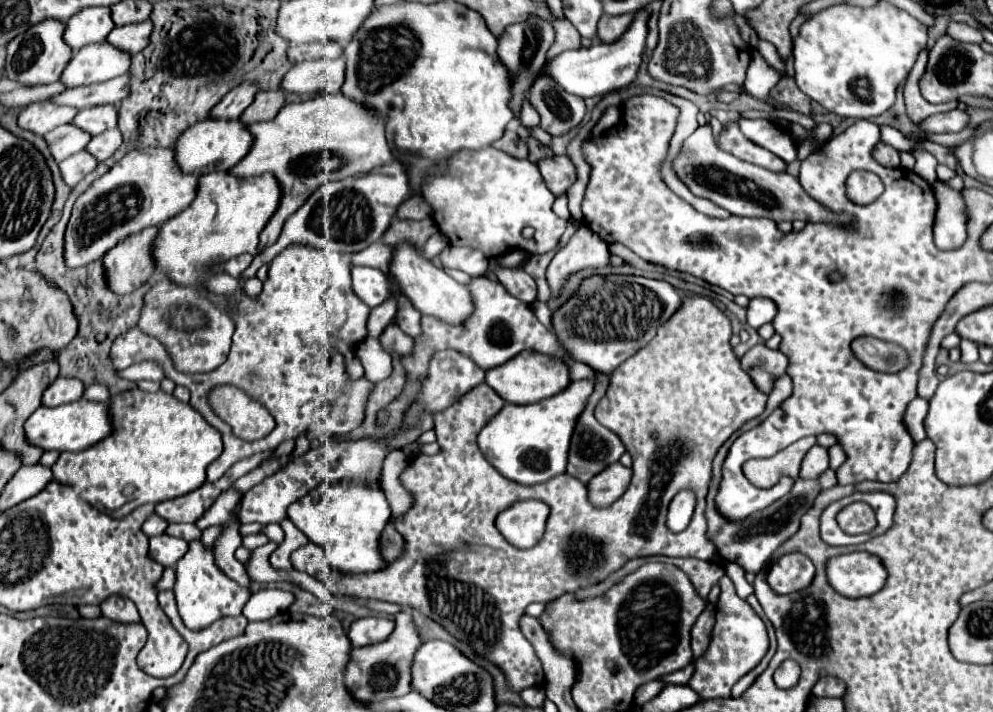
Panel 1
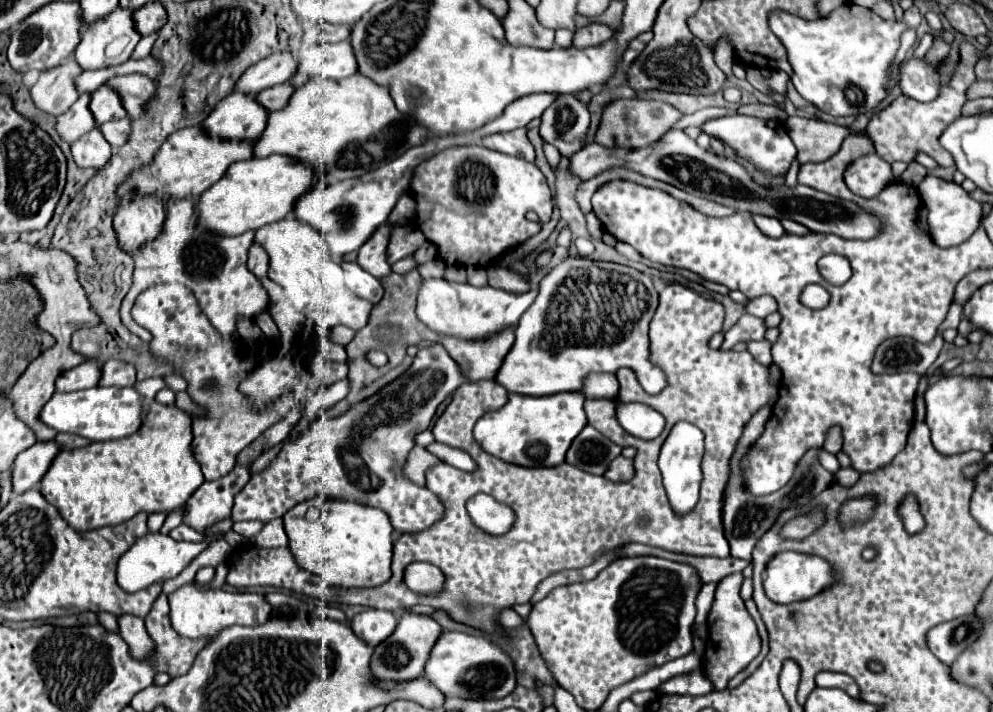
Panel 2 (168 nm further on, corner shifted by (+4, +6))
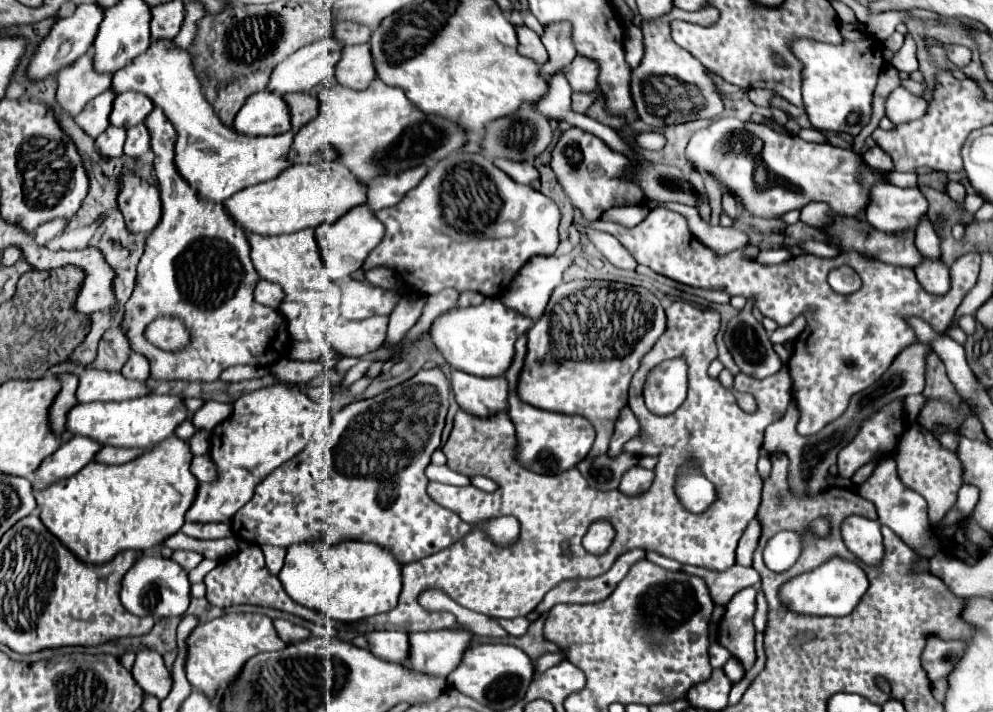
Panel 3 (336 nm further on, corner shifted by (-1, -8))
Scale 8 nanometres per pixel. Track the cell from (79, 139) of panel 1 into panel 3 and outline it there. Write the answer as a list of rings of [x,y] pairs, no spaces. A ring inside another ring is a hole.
[[[104,92],[104,94],[98,94],[96,98],[92,98],[84,110],[74,118],[74,122],[90,136],[90,138],[98,138],[108,126],[108,114],[110,114],[110,104],[114,100],[116,94],[110,94],[110,92]]]

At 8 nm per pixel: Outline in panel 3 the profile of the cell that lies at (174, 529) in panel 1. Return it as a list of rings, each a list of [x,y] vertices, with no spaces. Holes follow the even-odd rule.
[[[176,550],[172,554],[172,560],[176,560],[182,568],[192,570],[202,562],[202,554],[196,554],[196,552],[190,552],[190,550]]]

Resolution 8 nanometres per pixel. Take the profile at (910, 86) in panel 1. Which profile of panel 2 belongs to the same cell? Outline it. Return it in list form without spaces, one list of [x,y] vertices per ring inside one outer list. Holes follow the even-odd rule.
[[[961,42],[959,44],[959,64],[955,68],[949,85],[943,86],[940,90],[939,96],[927,104],[915,102],[907,96],[899,96],[895,98],[887,108],[883,108],[881,112],[875,112],[873,118],[867,124],[867,134],[875,144],[875,152],[887,160],[887,162],[913,162],[917,152],[925,152],[929,154],[939,166],[955,166],[955,160],[949,152],[945,152],[945,148],[941,148],[939,144],[939,136],[941,132],[945,132],[945,128],[957,120],[961,116],[961,108],[967,102],[967,88],[977,80],[975,78],[975,62],[977,62],[977,48],[971,46],[969,42]]]

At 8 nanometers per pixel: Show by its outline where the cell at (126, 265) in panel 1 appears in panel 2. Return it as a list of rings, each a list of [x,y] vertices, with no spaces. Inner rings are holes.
[[[145,196],[145,200],[131,200],[117,208],[113,228],[119,236],[123,250],[131,252],[145,242],[159,236],[163,226],[163,200],[157,196]]]

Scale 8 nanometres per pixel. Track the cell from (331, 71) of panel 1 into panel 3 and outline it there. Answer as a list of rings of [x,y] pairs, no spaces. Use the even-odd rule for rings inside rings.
[[[368,44],[344,46],[342,58],[336,64],[338,84],[352,90],[364,90],[374,78],[376,78],[376,72],[370,58],[370,46]]]

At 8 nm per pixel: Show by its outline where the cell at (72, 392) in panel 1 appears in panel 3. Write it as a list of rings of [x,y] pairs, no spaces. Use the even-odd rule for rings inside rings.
[[[71,362],[57,364],[50,368],[53,375],[62,372],[72,372],[80,376],[80,384],[76,390],[76,400],[80,402],[120,402],[120,400],[132,400],[138,396],[144,396],[148,390],[142,382],[126,380],[118,372],[106,372],[106,370],[86,370],[83,365]]]

